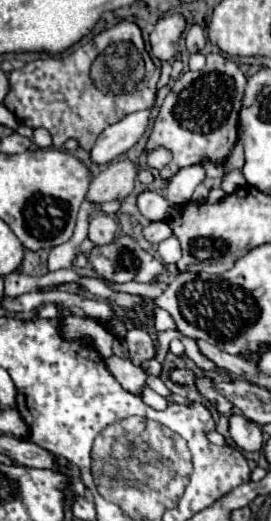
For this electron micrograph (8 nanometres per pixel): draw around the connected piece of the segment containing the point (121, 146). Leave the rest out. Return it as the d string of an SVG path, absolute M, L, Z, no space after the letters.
M137 111L123 117L119 123L109 125L91 149L91 159L95 163L109 163L119 155L127 153L145 133L151 111Z

